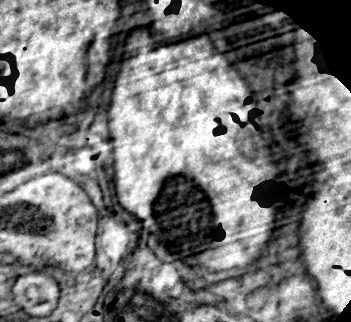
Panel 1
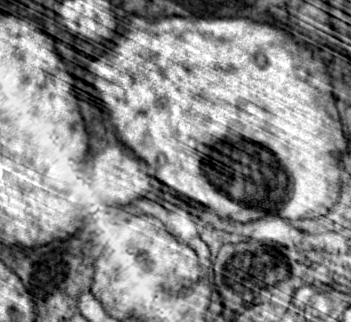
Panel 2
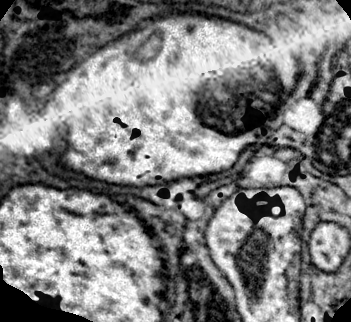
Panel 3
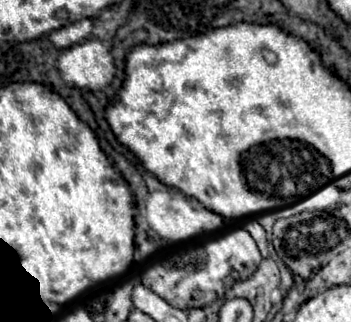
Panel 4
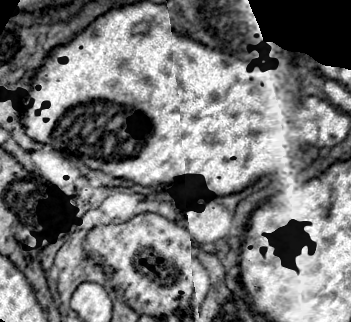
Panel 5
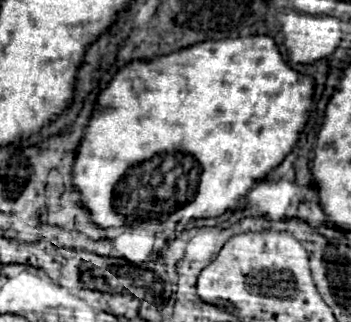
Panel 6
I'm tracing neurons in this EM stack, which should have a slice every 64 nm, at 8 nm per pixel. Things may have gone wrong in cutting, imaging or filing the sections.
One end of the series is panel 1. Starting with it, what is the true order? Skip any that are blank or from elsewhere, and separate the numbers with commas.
1, 3, 6, 5, 4, 2

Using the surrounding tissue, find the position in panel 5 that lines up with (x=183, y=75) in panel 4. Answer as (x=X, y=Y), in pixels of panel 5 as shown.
(x=222, y=88)

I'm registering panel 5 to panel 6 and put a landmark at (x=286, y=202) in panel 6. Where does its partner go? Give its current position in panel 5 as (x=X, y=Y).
(x=218, y=234)

